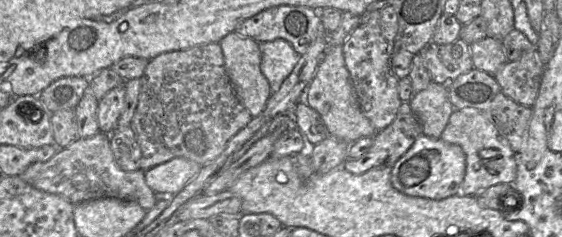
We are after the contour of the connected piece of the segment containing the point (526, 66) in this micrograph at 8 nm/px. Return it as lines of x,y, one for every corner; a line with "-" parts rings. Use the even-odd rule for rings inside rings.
537,48
516,61
505,63
494,77
504,95
516,103
533,107
537,99
545,64

